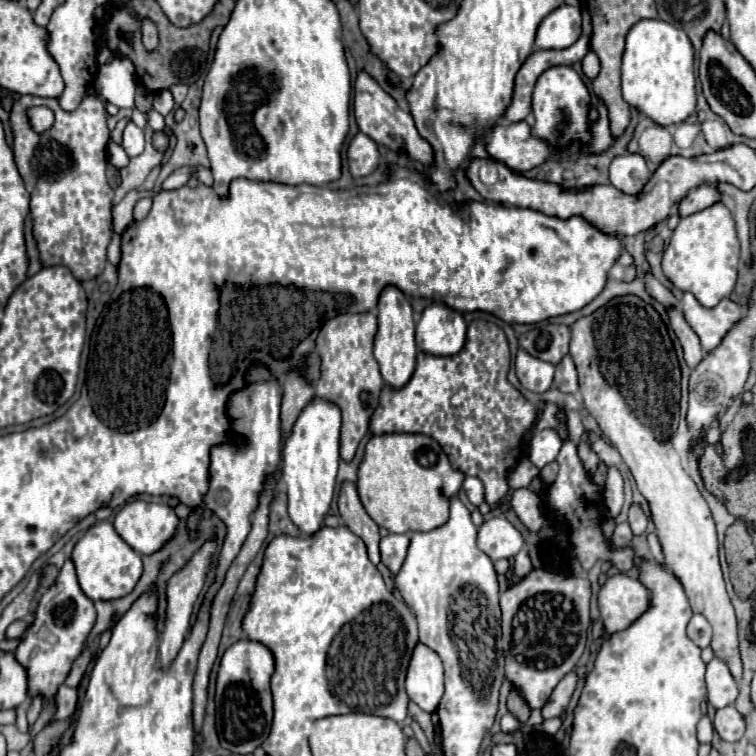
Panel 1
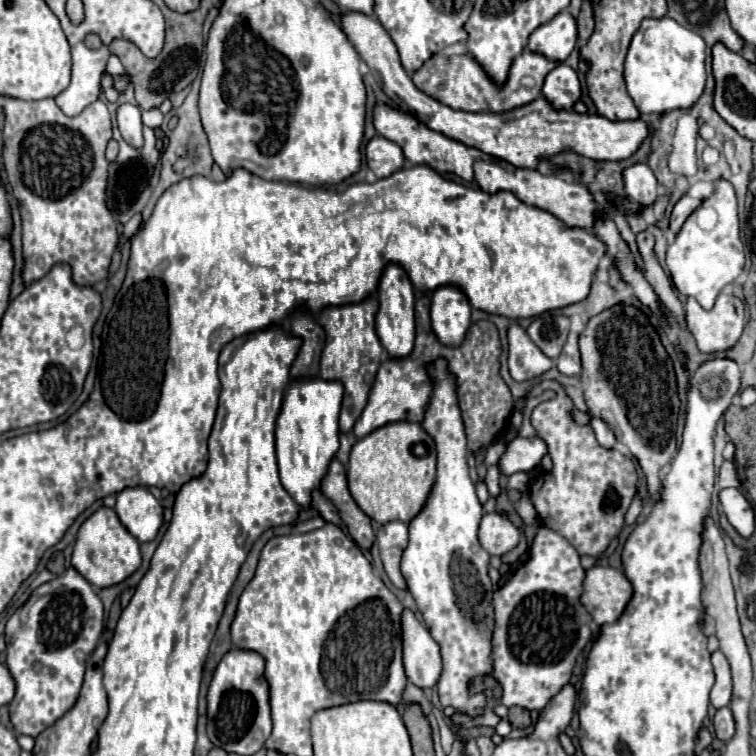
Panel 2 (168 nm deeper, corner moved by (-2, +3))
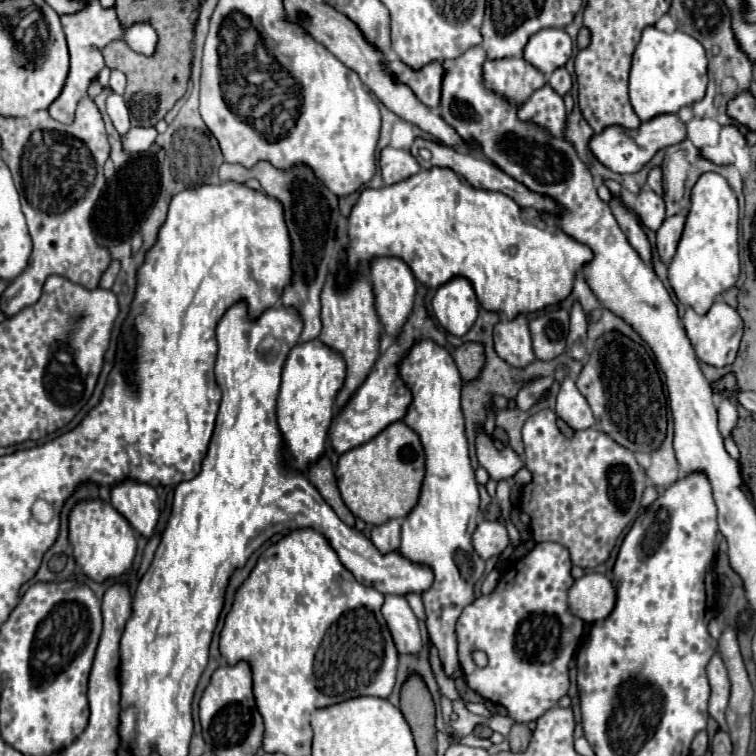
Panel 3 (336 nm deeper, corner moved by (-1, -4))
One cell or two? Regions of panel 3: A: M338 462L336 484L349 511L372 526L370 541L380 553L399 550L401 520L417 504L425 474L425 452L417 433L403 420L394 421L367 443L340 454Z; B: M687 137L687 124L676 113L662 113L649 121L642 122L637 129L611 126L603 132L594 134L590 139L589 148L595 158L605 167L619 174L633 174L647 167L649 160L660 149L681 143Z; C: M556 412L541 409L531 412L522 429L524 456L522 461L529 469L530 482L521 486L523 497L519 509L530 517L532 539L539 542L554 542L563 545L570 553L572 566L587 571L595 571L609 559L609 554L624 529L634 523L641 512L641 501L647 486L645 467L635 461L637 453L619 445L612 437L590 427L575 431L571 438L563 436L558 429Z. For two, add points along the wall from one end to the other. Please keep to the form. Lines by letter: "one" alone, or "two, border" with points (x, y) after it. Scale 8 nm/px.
A: two, border (400, 521), (397, 518), (390, 518), (372, 526)
B: one
C: one

